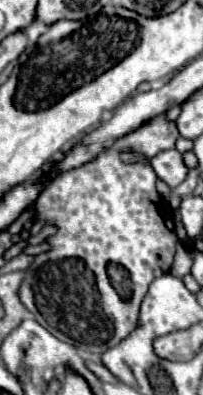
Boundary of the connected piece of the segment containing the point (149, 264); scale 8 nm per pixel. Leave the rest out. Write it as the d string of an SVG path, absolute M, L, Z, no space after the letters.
M167 113L155 115L139 129L115 139L115 143L101 151L95 159L83 163L81 167L49 177L45 187L39 191L39 197L29 205L33 213L31 219L57 227L57 233L47 237L49 251L35 255L31 265L25 269L19 297L21 303L33 313L35 321L57 339L83 351L105 353L135 329L139 305L147 293L149 283L155 277L171 271L179 237L175 233L171 209L155 189L157 175L151 165L125 165L119 159L119 153L131 149L151 159L159 151L175 147L177 137L177 123L167 119Z

